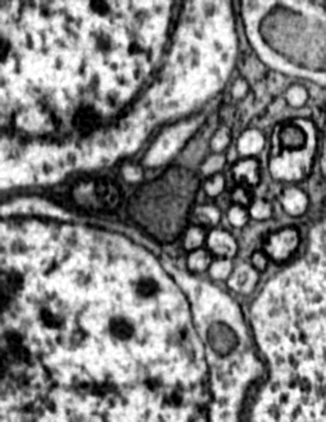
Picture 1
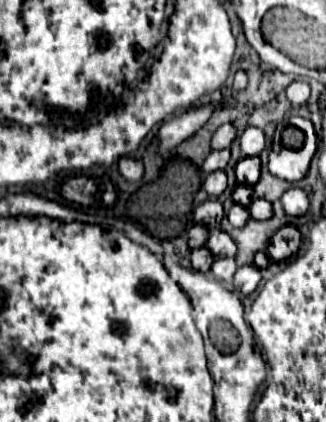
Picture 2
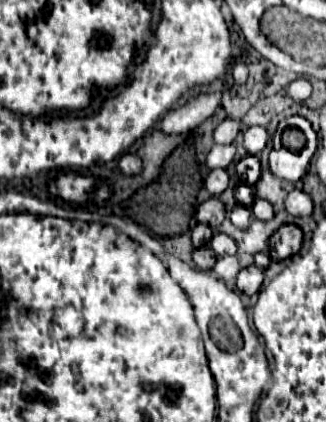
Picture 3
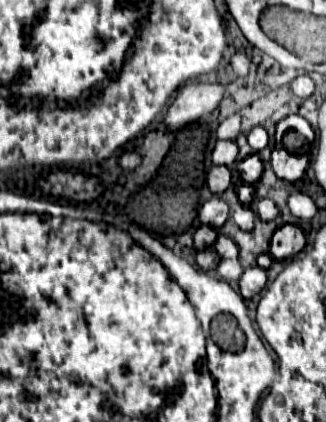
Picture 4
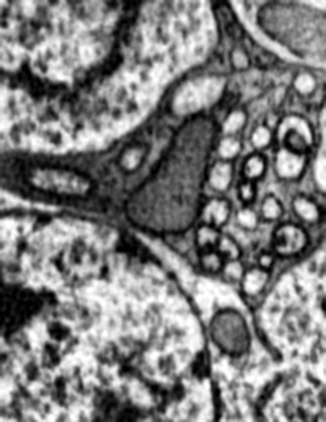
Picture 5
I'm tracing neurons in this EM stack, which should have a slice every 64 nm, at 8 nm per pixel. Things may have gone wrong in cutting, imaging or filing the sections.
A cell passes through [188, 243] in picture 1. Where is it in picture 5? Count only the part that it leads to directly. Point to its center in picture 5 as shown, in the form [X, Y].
[207, 237]

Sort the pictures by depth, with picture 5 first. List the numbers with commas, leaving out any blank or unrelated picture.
5, 4, 3, 2, 1

